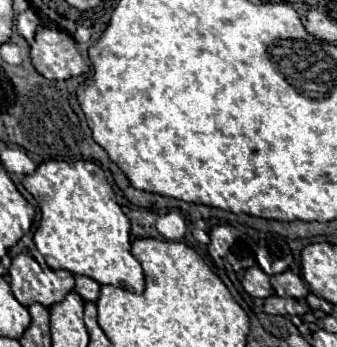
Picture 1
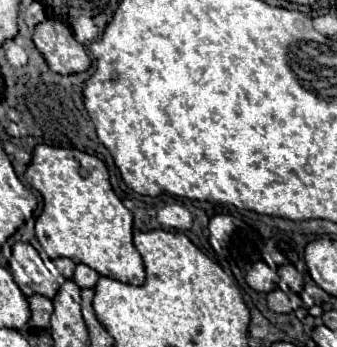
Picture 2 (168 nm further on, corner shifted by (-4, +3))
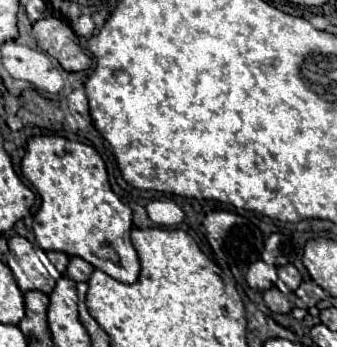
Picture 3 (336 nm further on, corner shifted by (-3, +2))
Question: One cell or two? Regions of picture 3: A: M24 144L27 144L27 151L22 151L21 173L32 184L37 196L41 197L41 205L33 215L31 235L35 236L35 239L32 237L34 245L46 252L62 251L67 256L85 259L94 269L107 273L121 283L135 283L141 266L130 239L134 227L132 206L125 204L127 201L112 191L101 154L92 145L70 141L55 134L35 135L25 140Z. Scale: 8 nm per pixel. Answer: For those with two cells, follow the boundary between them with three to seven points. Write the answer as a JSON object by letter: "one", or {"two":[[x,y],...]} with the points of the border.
{"A":"one"}

